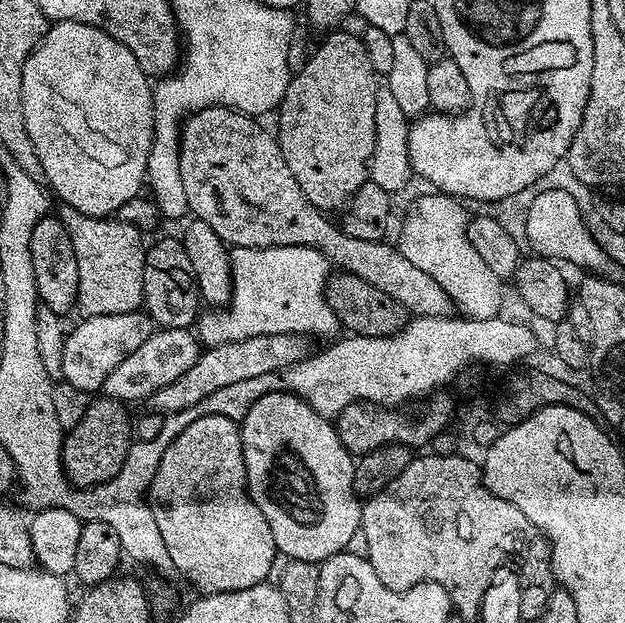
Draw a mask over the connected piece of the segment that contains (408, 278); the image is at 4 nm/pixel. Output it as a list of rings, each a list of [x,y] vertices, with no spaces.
[[[210,105],[188,117],[179,132],[179,168],[186,191],[189,212],[205,222],[230,247],[278,248],[287,245],[305,245],[319,249],[338,269],[355,274],[375,285],[385,294],[404,306],[412,315],[441,317],[452,313],[452,300],[429,274],[412,265],[394,243],[354,238],[337,225],[326,213],[318,211],[306,200],[291,172],[276,137],[260,125],[254,117],[243,115],[232,108]]]

